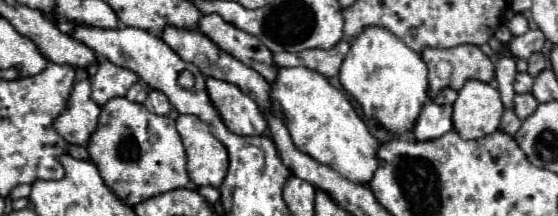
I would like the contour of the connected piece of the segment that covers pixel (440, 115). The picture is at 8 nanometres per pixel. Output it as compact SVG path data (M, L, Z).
M426 101L412 127L412 133L416 141L430 141L442 137L450 129L452 129L452 105L438 105L434 101Z

